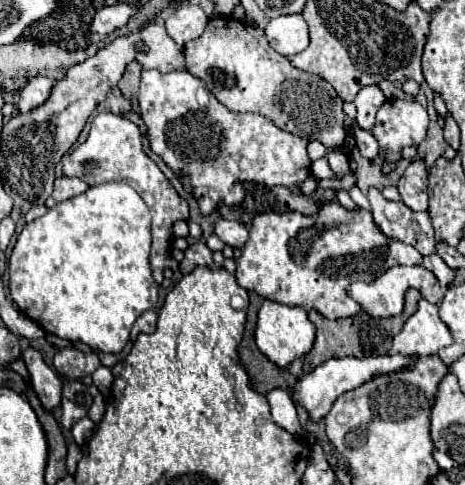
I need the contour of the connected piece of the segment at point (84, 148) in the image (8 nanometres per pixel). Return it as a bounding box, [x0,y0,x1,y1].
[62,113,188,285]

